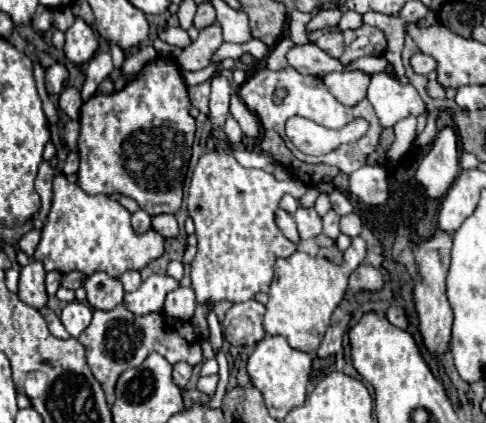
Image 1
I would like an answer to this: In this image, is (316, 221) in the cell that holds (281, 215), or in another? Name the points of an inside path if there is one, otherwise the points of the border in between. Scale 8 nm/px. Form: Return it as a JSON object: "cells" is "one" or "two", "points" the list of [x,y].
{"cells":"two","points":[[293,213],[293,217],[296,221],[301,241]]}

